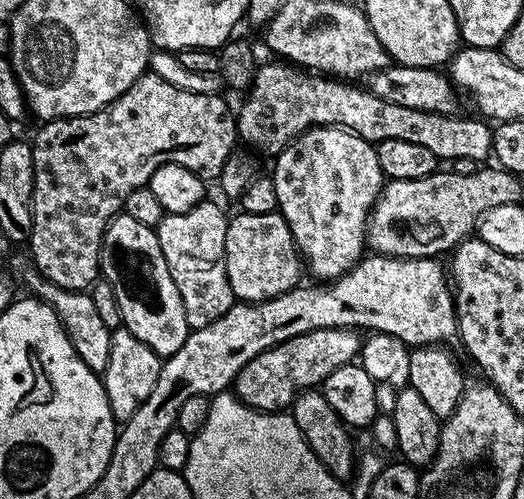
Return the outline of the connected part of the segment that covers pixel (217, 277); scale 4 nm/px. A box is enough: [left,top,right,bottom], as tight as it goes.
[156,198,234,329]

